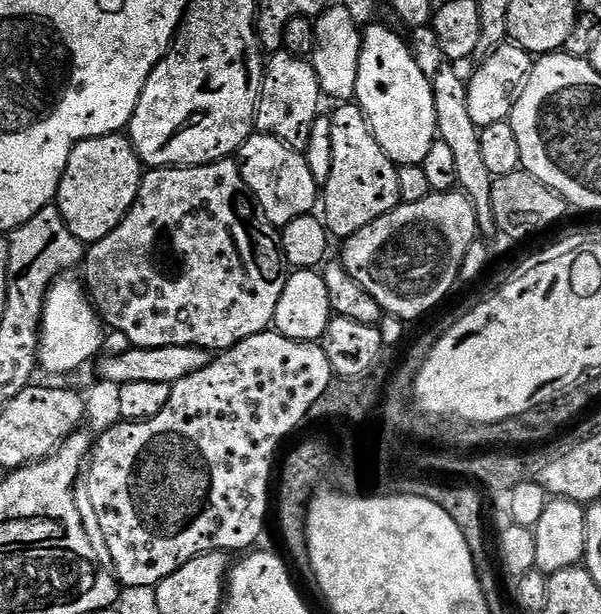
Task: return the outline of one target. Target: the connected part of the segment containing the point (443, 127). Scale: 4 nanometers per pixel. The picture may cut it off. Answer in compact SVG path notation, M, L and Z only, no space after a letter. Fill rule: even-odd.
M445 63L445 66L436 74L432 74L433 98L435 99L435 119L437 120L437 135L443 142L447 143L457 164L459 179L457 180L460 192L469 198L473 210L477 216L477 231L482 238L493 239L498 236L499 230L495 223L495 215L491 207L491 187L493 176L487 171L487 163L483 159L483 151L479 148L481 130L471 119L467 108L467 91L469 90L466 78L460 77L453 69L454 66Z

